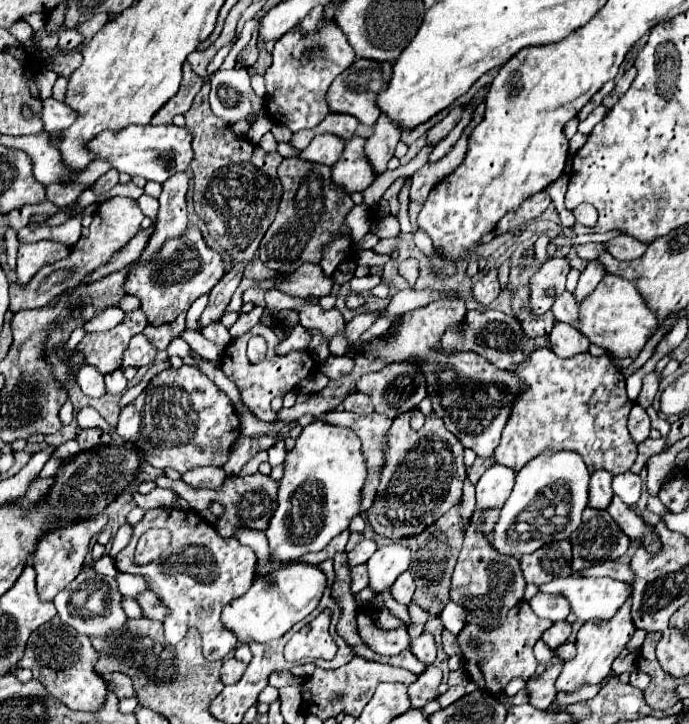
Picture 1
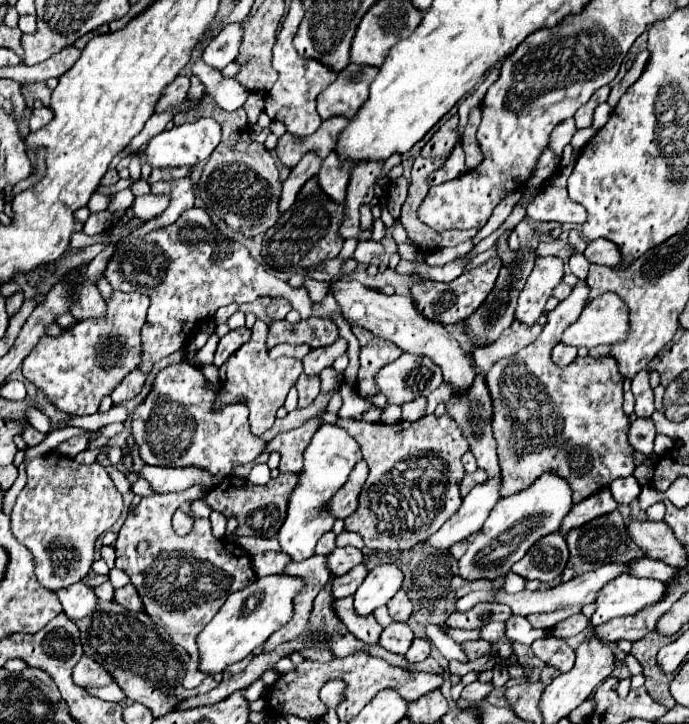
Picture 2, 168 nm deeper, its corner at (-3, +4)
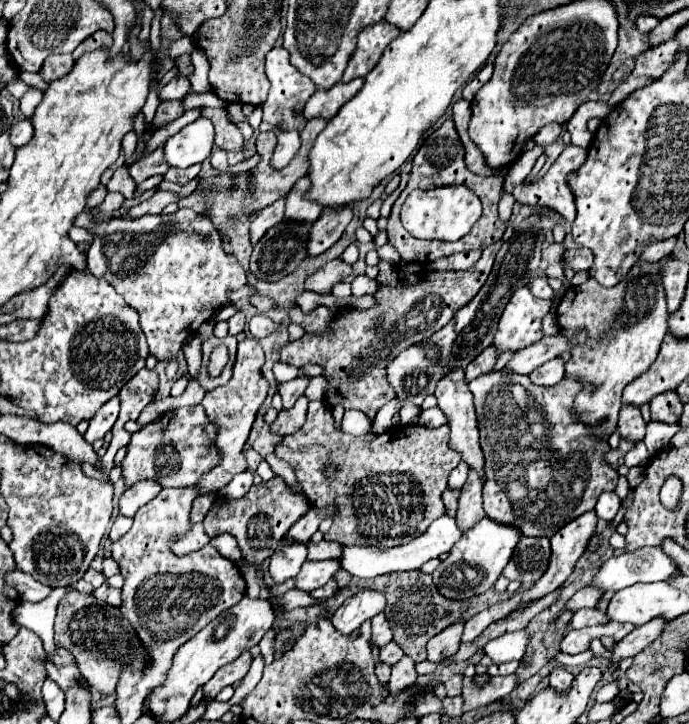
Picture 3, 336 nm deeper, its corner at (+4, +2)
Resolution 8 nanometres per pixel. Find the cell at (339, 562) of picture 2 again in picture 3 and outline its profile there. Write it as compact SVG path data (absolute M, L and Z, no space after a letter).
M327 559L327 561L307 561L299 575L295 587L301 591L313 591L317 587L323 587L335 573L341 571L339 559Z

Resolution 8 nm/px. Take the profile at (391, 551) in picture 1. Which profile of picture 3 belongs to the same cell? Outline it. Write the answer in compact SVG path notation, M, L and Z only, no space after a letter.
M361 589L355 595L351 595L331 617L331 623L341 633L355 631L365 619L375 617L385 609L385 595L377 589Z

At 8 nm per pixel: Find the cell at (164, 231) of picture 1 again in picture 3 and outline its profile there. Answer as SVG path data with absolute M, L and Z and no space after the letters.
M155 149L153 153L141 157L137 163L131 165L131 177L135 179L135 183L141 183L151 175L163 175L167 169L169 165L165 163L161 149Z

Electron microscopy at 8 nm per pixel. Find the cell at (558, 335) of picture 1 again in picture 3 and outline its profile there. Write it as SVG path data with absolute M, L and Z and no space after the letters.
M561 357L551 359L549 363L543 363L541 367L537 367L529 377L537 385L545 385L545 387L555 385L555 383L559 383L565 377L565 361Z

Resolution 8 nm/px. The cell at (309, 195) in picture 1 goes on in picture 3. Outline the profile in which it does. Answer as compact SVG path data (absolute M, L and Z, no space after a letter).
M281 221L279 225L271 227L265 233L265 237L253 247L251 267L249 267L251 273L265 281L279 281L281 277L293 273L303 263L303 259L307 259L307 243L311 227L313 225L305 221Z

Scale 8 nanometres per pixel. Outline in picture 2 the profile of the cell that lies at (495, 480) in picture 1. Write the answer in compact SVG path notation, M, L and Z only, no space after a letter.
M500 479L476 485L464 497L460 509L450 517L450 521L430 535L426 543L436 551L448 551L454 543L468 539L472 533L480 531L496 501L500 501Z

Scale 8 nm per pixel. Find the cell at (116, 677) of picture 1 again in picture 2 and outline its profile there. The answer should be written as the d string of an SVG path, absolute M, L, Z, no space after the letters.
M86 655L72 669L72 679L80 687L86 687L86 685L102 687L102 685L112 683L112 677L106 673L106 669L102 665L98 665L96 661L92 661L90 657L86 657Z

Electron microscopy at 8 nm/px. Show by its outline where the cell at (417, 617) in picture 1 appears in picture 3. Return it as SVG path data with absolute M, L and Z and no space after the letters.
M555 667L555 669L551 671L551 675L549 675L549 685L555 687L555 689L559 689L559 691L569 689L573 677L575 677L575 675L569 673L567 669L563 669L563 667Z

